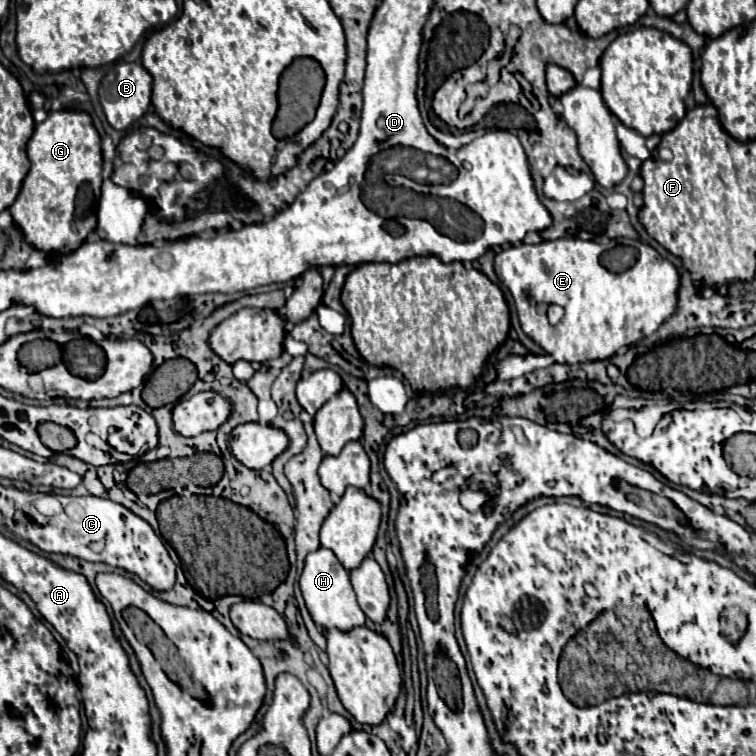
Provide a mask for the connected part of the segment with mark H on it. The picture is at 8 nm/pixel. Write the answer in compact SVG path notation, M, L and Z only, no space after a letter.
M319 548L305 558L305 568L299 578L299 586L301 586L301 594L305 598L307 610L313 618L313 622L317 624L317 628L321 628L321 630L337 628L341 632L349 632L355 626L365 626L367 618L357 604L355 592L349 582L349 572L337 562L337 558L331 550Z

